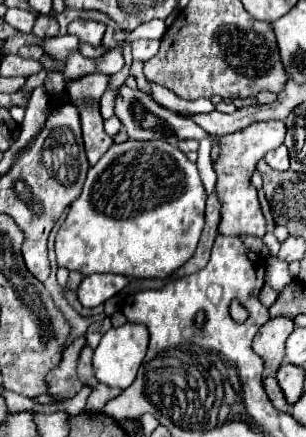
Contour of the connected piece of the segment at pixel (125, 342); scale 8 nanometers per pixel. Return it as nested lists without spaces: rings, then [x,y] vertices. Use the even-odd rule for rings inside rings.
[[[125,323],[121,327],[111,327],[103,335],[103,339],[97,345],[95,355],[93,355],[93,369],[95,369],[95,377],[99,379],[99,383],[103,383],[107,387],[127,389],[133,383],[135,375],[137,375],[137,369],[139,369],[139,365],[145,357],[147,345],[149,345],[147,327],[135,325],[135,323]]]

